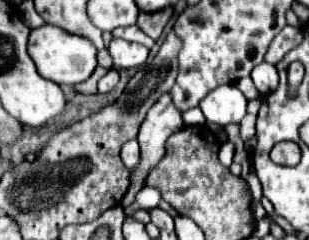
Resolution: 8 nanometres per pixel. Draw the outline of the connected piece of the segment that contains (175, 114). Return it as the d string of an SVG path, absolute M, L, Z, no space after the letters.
M165 93L155 103L155 107L149 109L149 113L139 129L137 139L141 145L141 161L129 175L131 185L121 201L123 207L129 207L135 201L135 195L145 187L145 179L147 179L149 171L159 163L159 159L163 159L165 143L167 143L169 135L173 135L179 129L183 129L181 113L171 103L169 93Z

